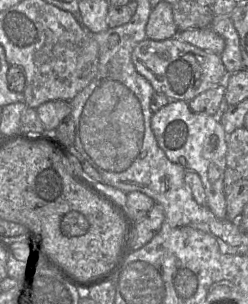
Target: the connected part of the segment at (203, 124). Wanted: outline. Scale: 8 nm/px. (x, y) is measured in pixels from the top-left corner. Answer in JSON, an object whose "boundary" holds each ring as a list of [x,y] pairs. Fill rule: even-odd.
{"boundary":[[[170,101],[153,113],[151,128],[159,147],[172,163],[181,165],[186,171],[194,171],[200,176],[210,211],[218,219],[227,219],[227,194],[224,191],[227,134],[218,117],[194,113],[186,101]]]}

